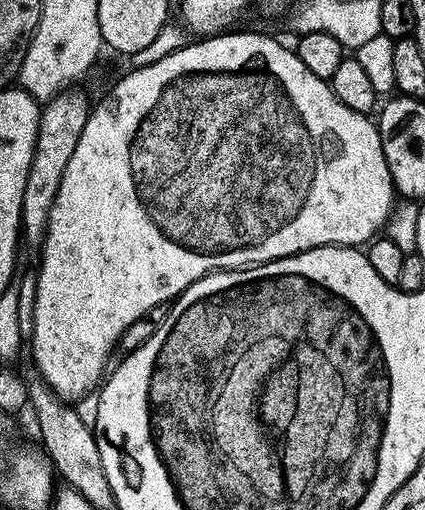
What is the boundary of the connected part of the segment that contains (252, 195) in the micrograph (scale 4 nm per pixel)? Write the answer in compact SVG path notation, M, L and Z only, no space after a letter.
M219 32L214 36L203 36L195 40L199 42L188 41L180 50L165 56L161 60L150 64L136 65L136 70L132 74L125 75L96 106L94 103L93 109L88 113L85 132L81 132L81 140L77 140L77 148L73 152L73 157L69 159L69 168L65 168L65 176L61 176L61 188L57 192L57 200L53 204L51 215L47 221L47 232L43 235L41 243L43 255L39 258L39 279L35 282L35 303L31 306L31 322L29 318L29 350L31 346L31 358L35 361L35 364L33 364L34 369L51 386L53 393L61 399L78 400L92 393L108 369L107 357L110 356L111 349L116 349L117 343L125 330L129 328L129 324L149 312L154 305L159 305L162 302L170 303L178 298L198 278L204 278L206 274L214 274L217 270L238 270L261 262L271 262L274 258L287 258L290 254L299 254L303 250L312 250L318 246L359 248L372 241L386 227L388 219L392 215L393 207L397 202L397 193L394 184L391 182L389 164L386 163L385 152L382 151L378 125L368 115L353 112L353 108L345 108L345 104L341 104L341 100L337 100L337 96L331 91L330 81L315 76L301 62L296 51L291 46L282 46L277 39L270 38L267 34L231 33L235 32Z

